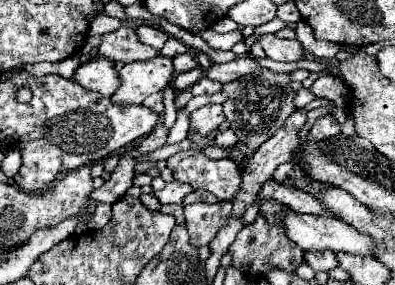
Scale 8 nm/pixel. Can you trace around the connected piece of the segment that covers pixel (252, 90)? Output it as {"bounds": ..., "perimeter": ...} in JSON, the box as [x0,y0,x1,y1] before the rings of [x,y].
{"bounds":[223,68,295,150],"perimeter":[[[263,68],[263,72],[255,78],[257,80],[229,82],[223,86],[223,92],[229,96],[229,100],[223,104],[225,118],[231,122],[231,128],[235,130],[239,142],[247,144],[251,150],[257,150],[259,144],[263,144],[267,138],[271,138],[271,134],[279,126],[283,126],[287,116],[295,110],[295,106],[293,106],[295,92],[289,88],[289,82],[291,82],[289,74],[275,74],[267,68]]]}

